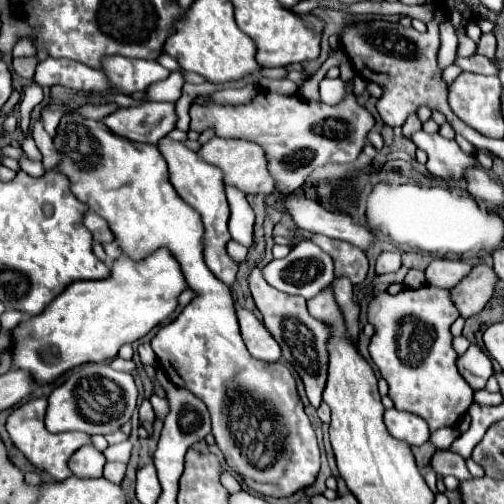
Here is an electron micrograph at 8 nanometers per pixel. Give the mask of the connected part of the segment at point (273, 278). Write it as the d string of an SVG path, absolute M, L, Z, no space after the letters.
M301 242L297 244L285 258L281 260L273 260L263 268L263 276L267 282L271 282L273 288L287 292L287 294L297 294L297 296L309 296L311 298L315 294L319 294L327 282L333 282L333 260L331 256L327 256L317 244L313 242Z

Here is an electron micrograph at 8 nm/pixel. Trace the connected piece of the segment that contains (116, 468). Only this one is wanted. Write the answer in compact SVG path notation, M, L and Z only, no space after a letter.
M107 462L103 476L107 476L107 480L119 484L119 482L123 480L123 476L125 476L125 470L127 470L127 464L121 464L121 462Z

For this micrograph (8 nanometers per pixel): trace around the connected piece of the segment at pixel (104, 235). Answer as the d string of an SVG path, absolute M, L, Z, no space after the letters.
M87 212L83 224L91 230L91 234L93 234L93 238L95 238L97 242L113 242L113 240L115 240L115 236L111 234L111 228L107 226L107 220L99 218L99 214Z

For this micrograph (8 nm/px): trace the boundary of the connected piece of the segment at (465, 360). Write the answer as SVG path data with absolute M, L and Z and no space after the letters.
M471 344L469 350L457 358L457 368L459 368L459 374L473 390L485 388L489 376L493 376L493 366L489 356L475 344Z

